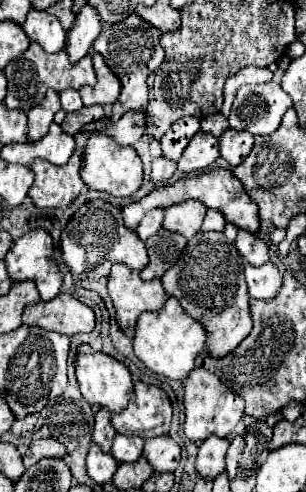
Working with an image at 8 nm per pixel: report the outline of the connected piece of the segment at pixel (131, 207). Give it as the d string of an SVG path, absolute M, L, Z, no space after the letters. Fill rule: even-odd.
M213 169L209 173L203 173L203 175L195 175L195 177L183 177L179 181L175 181L173 185L161 185L161 187L155 187L149 195L145 195L143 199L135 201L135 203L129 203L123 207L123 221L129 229L135 229L139 225L139 221L143 219L143 215L147 215L147 211L153 211L155 207L161 207L161 209L167 209L171 205L177 205L181 201L187 201L187 199L197 199L201 201L203 205L207 207L213 207L217 211L221 211L225 215L225 219L233 225L237 225L239 229L245 229L245 231L251 231L251 233L257 233L259 231L259 213L257 213L257 207L255 203L251 203L249 195L245 193L241 181L227 169Z

